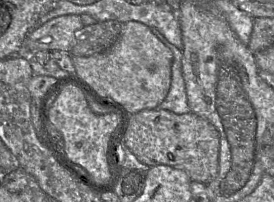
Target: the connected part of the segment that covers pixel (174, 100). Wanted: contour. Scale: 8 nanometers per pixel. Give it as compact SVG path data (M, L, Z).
M150 27L155 36L162 41L173 54L171 85L169 92L159 109L168 110L176 114L187 114L191 112L188 96L186 92L185 80L182 73L182 51L173 45L168 39L156 28Z

